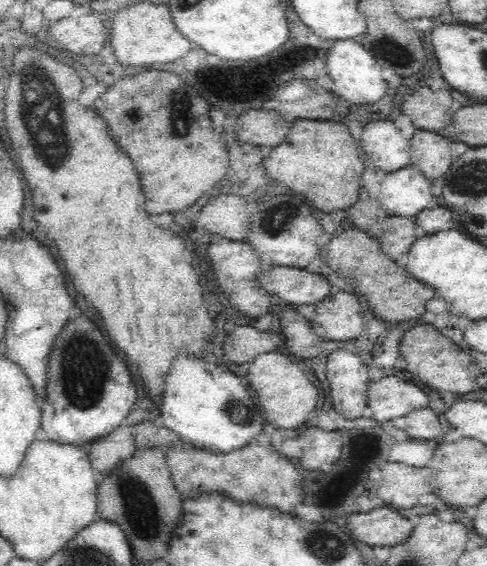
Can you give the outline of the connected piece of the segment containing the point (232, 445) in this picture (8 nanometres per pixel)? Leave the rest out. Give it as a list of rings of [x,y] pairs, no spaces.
[[[179,355],[172,360],[158,408],[164,426],[178,434],[181,442],[210,454],[232,452],[252,444],[263,432],[265,422],[246,386],[227,369],[226,362],[210,362],[205,357],[198,359]]]

